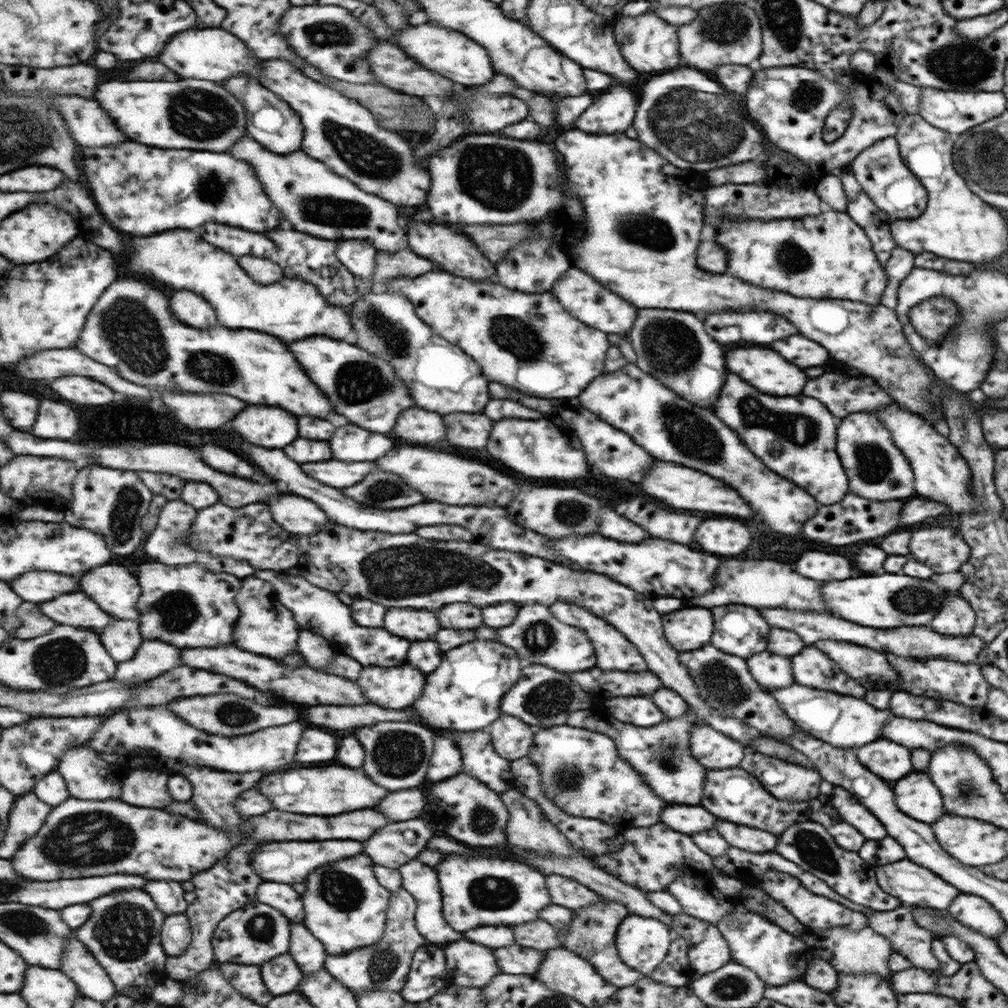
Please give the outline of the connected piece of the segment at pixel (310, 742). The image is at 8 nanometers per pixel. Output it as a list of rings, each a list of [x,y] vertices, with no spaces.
[[[308,730],[304,734],[304,742],[300,744],[298,762],[302,764],[318,764],[330,762],[340,752],[340,740],[334,734],[324,730]]]

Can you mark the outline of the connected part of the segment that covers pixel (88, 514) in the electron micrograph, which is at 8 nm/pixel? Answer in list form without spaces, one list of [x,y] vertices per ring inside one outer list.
[[[102,464],[82,467],[75,482],[74,504],[66,512],[68,514],[67,522],[74,526],[84,527],[85,529],[96,531],[98,534],[103,534],[116,554],[132,556],[140,546],[146,544],[146,540],[150,535],[142,527],[142,522],[151,510],[155,495],[155,491],[140,476],[140,471],[114,469],[105,467]]]

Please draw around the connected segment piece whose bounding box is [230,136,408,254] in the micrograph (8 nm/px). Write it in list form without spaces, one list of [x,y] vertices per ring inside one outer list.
[[[246,136],[230,152],[240,159],[246,159],[246,161],[254,163],[254,167],[258,169],[258,175],[260,175],[260,179],[264,183],[264,187],[270,190],[268,195],[284,211],[286,227],[330,241],[367,241],[374,244],[375,250],[378,253],[393,254],[394,252],[398,253],[404,248],[404,238],[408,235],[402,226],[398,224],[398,220],[400,220],[398,207],[392,204],[392,202],[388,202],[387,199],[380,198],[379,195],[368,194],[367,191],[364,191],[352,179],[336,174],[336,171],[333,171],[326,162],[312,158],[306,150],[302,149],[292,154],[276,154],[272,150],[268,150],[256,138]]]

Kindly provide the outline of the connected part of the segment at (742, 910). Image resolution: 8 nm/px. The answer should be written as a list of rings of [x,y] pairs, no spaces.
[[[735,902],[732,912],[724,916],[716,925],[728,942],[732,960],[750,967],[763,979],[766,986],[778,987],[794,982],[794,980],[804,979],[806,968],[796,968],[794,962],[798,954],[809,950],[808,946],[798,937],[788,934],[777,924],[770,922],[768,918],[756,912],[750,912],[740,902]]]

